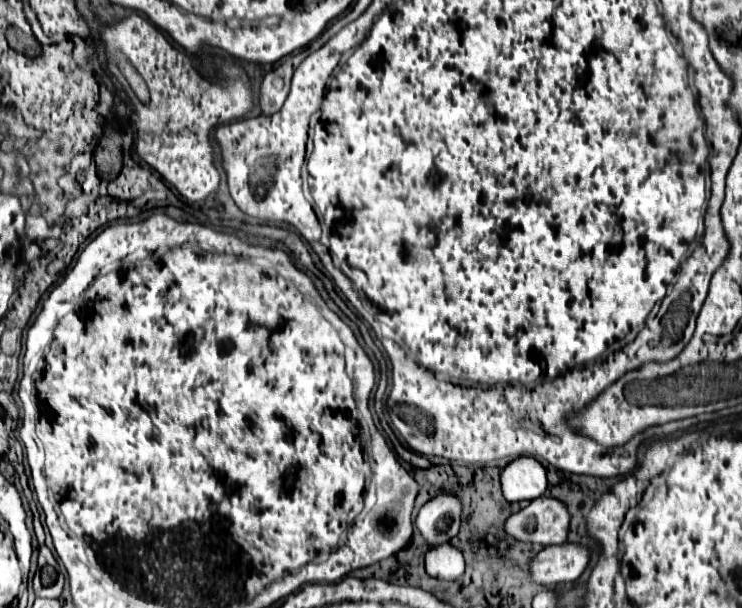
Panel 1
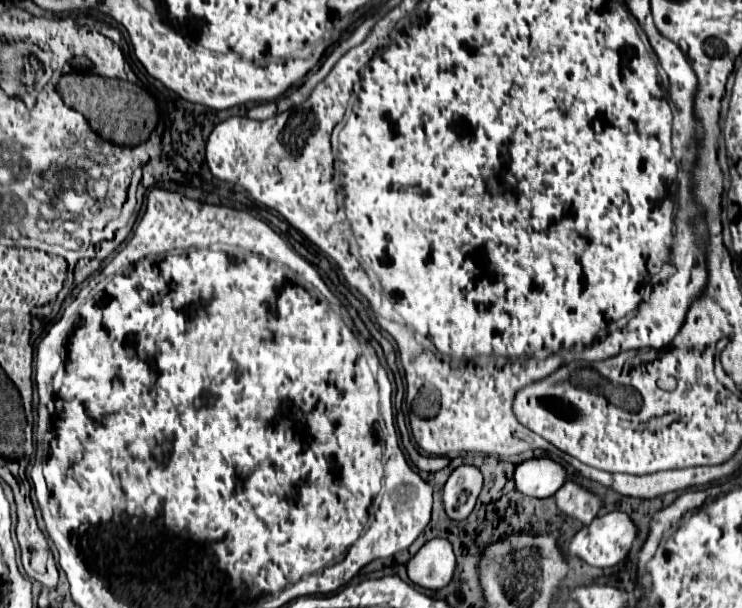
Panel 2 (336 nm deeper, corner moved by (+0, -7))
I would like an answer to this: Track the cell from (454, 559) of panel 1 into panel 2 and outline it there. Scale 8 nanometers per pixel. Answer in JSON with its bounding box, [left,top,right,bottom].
[409,540,455,590]

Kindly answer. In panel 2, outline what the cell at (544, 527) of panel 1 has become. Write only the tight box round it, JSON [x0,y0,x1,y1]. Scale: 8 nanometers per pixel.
[553,482,601,526]

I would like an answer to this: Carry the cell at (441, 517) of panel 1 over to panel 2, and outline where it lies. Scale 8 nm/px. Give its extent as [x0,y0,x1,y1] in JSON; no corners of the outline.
[443,466,481,520]

